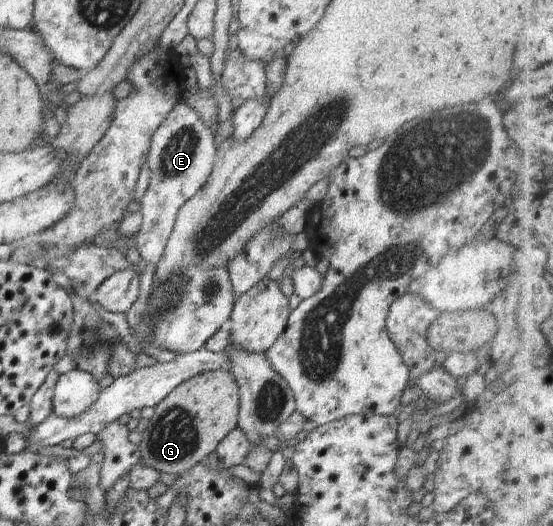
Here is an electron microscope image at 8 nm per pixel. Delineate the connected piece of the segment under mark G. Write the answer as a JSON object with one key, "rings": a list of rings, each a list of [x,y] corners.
{"rings":[[[214,370],[182,382],[155,407],[154,415],[148,419],[149,424],[137,445],[143,463],[159,473],[179,475],[196,464],[213,458],[218,444],[237,427],[239,403],[239,387],[232,372]]]}

